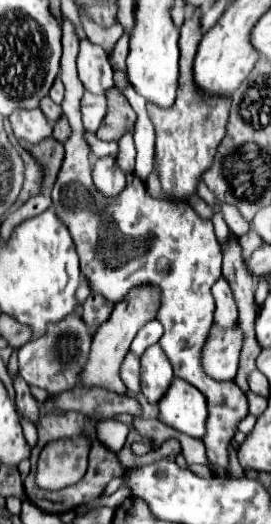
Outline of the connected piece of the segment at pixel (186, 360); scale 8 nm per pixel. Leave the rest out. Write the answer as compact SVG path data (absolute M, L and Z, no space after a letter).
M67 19L63 21L61 29L61 79L65 85L65 99L61 107L63 115L69 119L73 135L65 143L63 167L53 185L53 209L57 217L67 225L75 241L81 259L81 273L89 279L91 289L107 297L111 303L119 303L135 287L159 287L161 303L155 319L165 329L159 345L169 357L175 377L197 387L207 399L209 419L203 443L207 447L209 461L217 467L219 477L223 477L227 467L227 445L237 431L237 423L247 415L247 397L233 381L211 379L201 365L201 349L207 341L207 333L211 331L215 309L211 287L221 277L221 245L215 239L211 221L201 219L187 205L175 205L163 199L149 197L145 185L135 175L127 177L125 191L111 201L105 201L97 193L91 181L91 149L83 139L81 125L83 85L75 69L79 39Z

